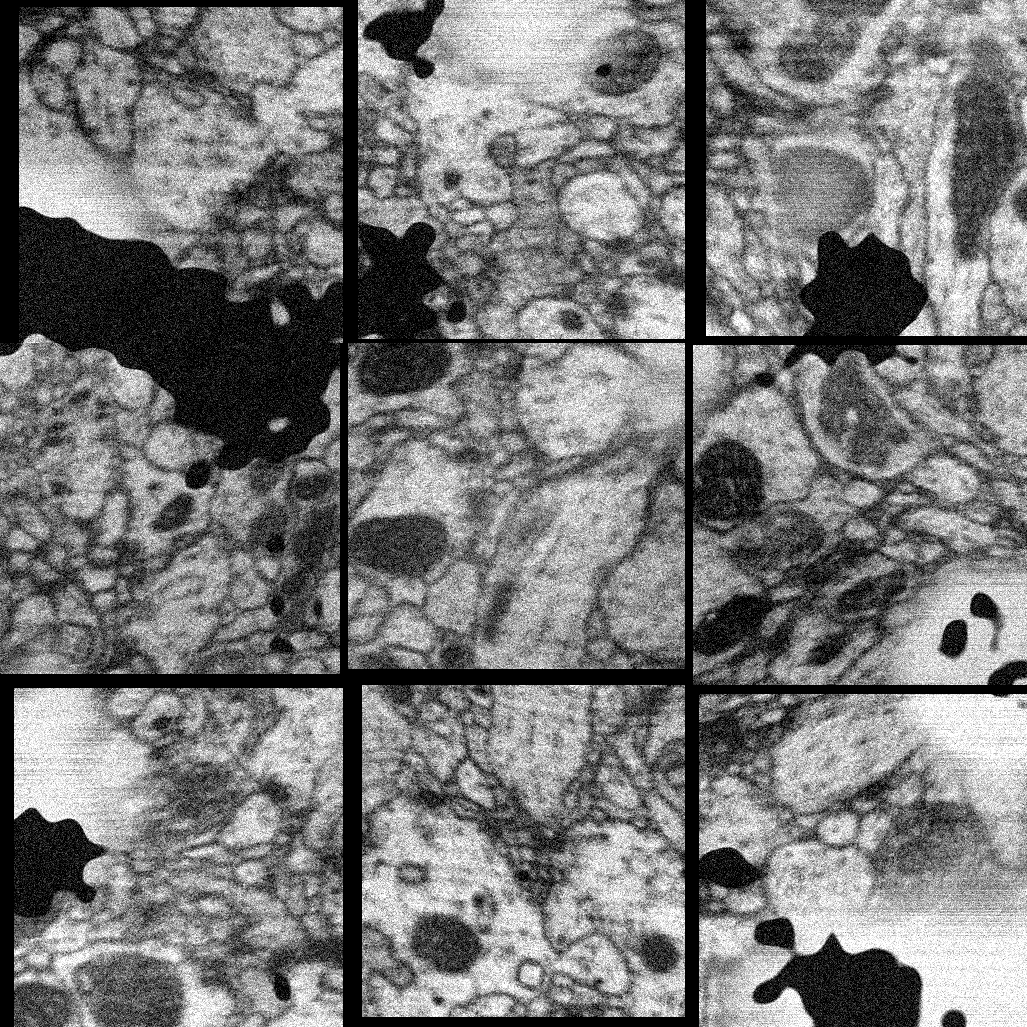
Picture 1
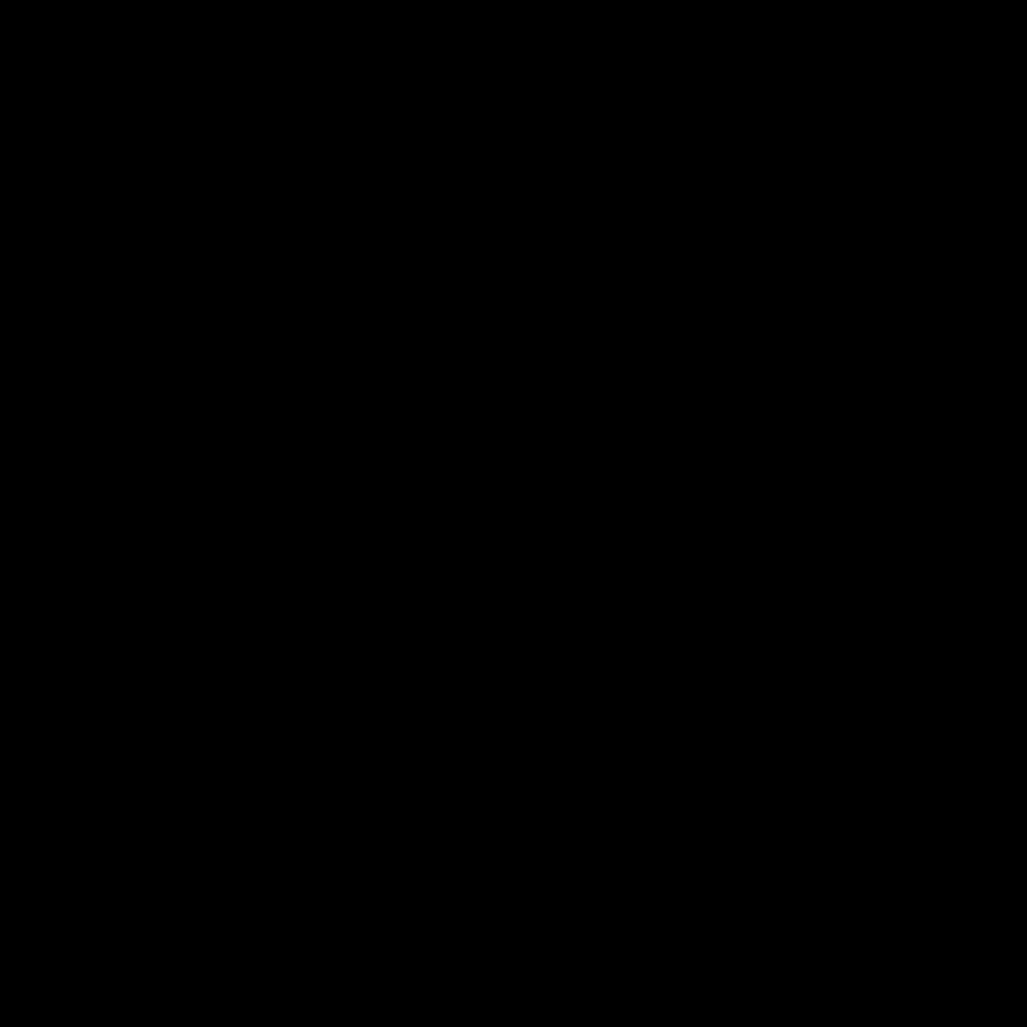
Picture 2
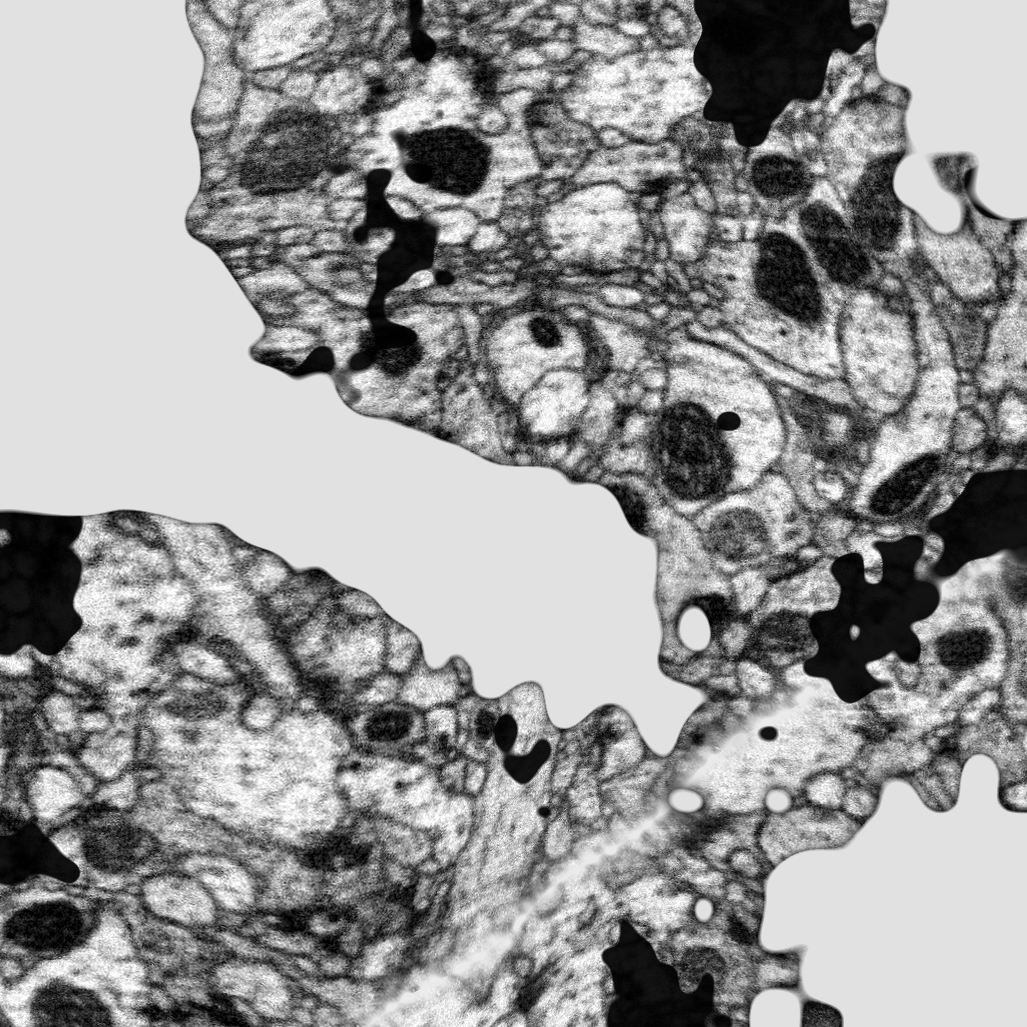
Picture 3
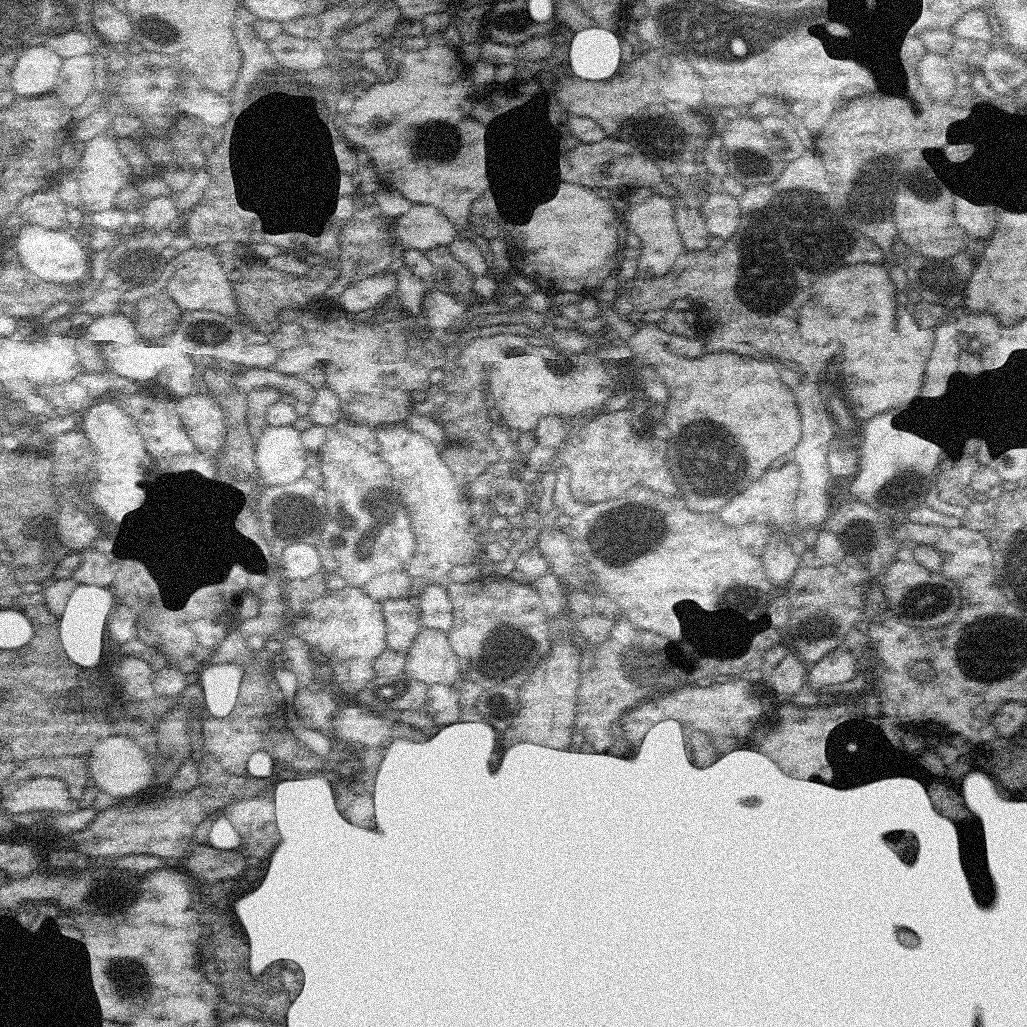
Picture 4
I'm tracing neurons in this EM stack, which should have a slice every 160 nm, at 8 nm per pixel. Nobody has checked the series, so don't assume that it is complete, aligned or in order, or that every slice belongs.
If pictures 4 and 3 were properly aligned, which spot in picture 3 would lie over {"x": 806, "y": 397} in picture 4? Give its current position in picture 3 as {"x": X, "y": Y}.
{"x": 797, "y": 409}

